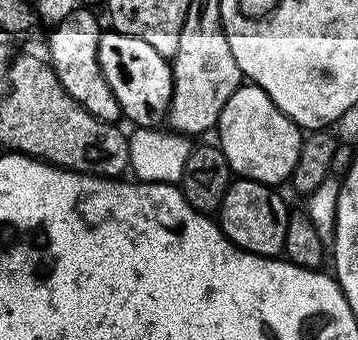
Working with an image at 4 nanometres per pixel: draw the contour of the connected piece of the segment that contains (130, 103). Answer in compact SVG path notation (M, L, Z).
M105 30L100 37L100 72L104 74L106 85L118 97L123 118L129 119L136 127L159 128L168 118L168 107L172 103L172 64L158 53L158 49L146 45L138 37L130 37L121 31Z

